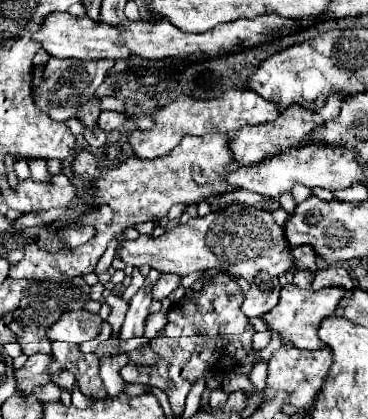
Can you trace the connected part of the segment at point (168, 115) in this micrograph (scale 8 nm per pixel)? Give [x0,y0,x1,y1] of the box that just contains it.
[129,89,281,159]

